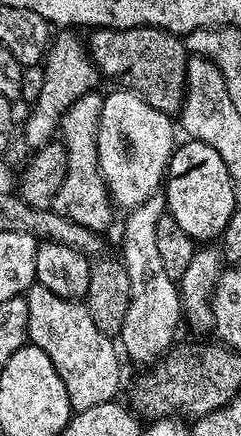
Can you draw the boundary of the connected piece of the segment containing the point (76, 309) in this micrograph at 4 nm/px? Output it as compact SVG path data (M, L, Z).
M37 283L31 285L24 296L28 303L29 344L40 347L40 351L44 351L48 355L48 359L52 359L60 379L64 379L64 387L70 396L71 410L96 407L105 401L115 400L117 393L114 392L117 391L118 384L122 381L122 369L118 366L120 353L115 342L114 345L110 342L113 341L111 334L102 333L100 327L96 327L90 310L86 308L85 304L82 301L60 299L60 295L52 295L52 291L48 291L48 287Z

